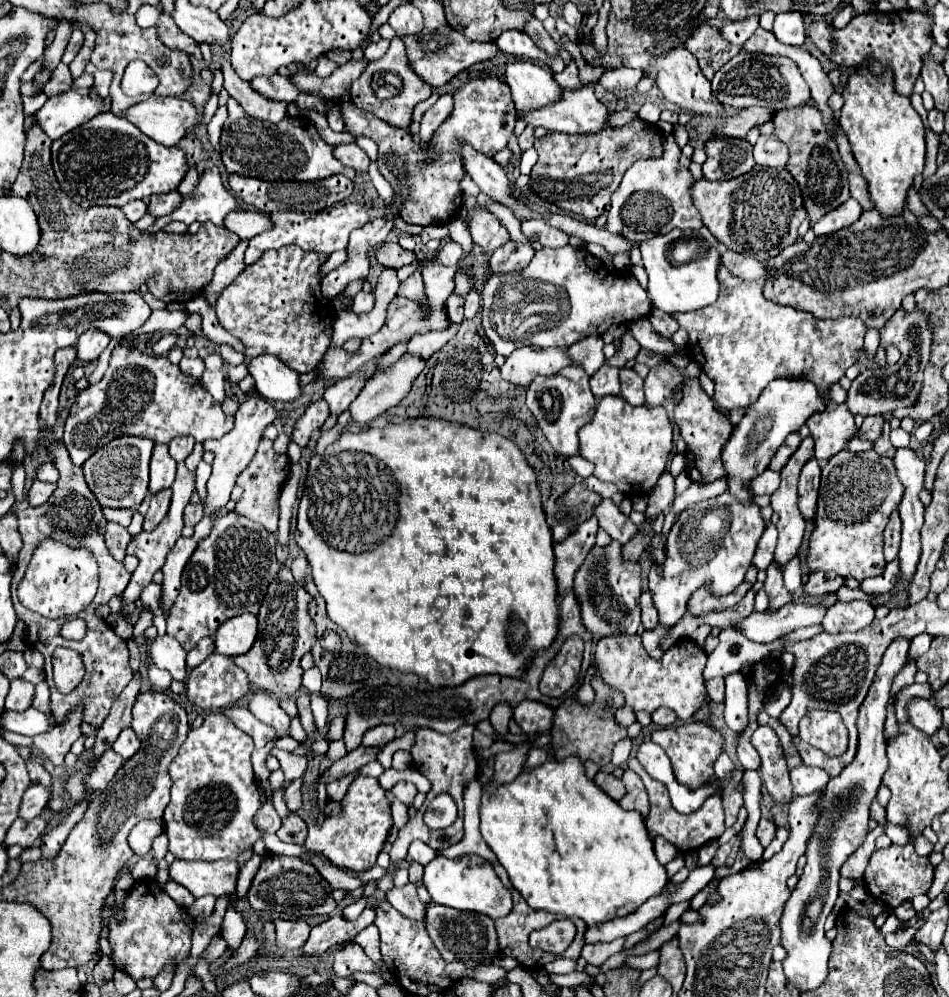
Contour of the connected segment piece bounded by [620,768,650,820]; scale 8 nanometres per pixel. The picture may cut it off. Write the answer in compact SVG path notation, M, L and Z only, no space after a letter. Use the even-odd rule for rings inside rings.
M626 768L622 780L624 780L626 788L628 788L628 794L624 796L620 806L624 810L638 810L642 814L642 818L646 820L650 806L648 806L648 794L646 794L646 788L644 788L642 780L630 768Z

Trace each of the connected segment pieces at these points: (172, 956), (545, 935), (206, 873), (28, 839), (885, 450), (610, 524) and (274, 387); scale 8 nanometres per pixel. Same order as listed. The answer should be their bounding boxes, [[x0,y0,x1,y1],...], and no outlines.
[[110,880,192,980],[532,918,576,955],[170,860,238,900],[6,818,46,848],[874,428,895,459],[594,500,638,544],[248,354,302,402]]

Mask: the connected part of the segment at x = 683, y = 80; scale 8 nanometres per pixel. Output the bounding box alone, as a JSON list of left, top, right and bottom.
[654,48,724,116]

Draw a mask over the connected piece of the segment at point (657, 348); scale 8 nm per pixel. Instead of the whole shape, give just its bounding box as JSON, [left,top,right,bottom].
[630,318,676,356]

